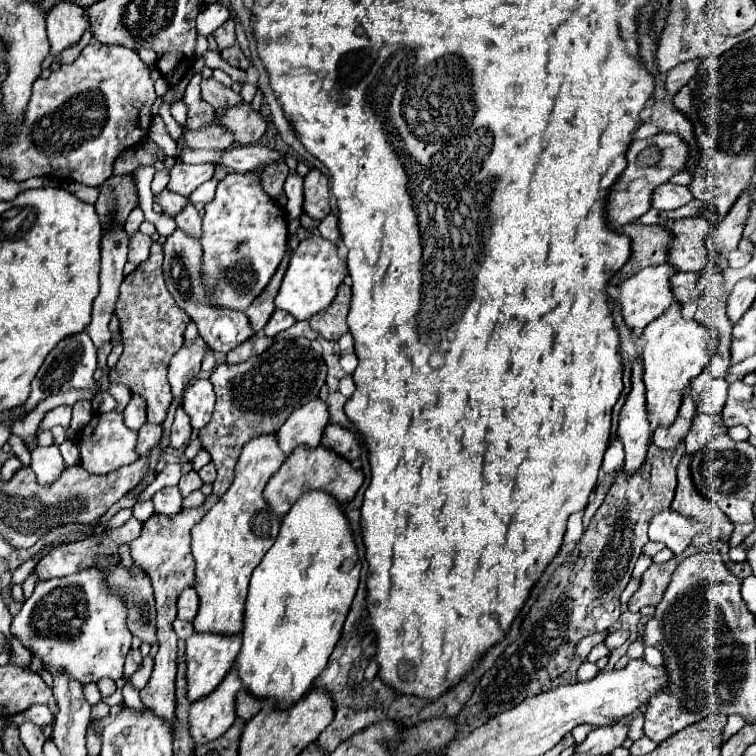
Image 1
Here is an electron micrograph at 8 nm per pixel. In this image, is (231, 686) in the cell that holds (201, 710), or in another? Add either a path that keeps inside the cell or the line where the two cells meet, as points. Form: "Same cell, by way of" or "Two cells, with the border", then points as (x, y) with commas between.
Same cell, by way of (217, 703)

